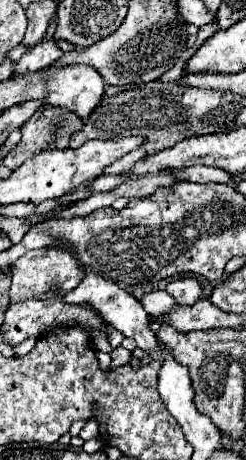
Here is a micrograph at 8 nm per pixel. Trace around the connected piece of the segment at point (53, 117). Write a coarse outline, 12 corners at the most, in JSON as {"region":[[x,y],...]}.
{"region":[[41,106],[21,126],[17,148],[31,154],[69,148],[83,120]]}

